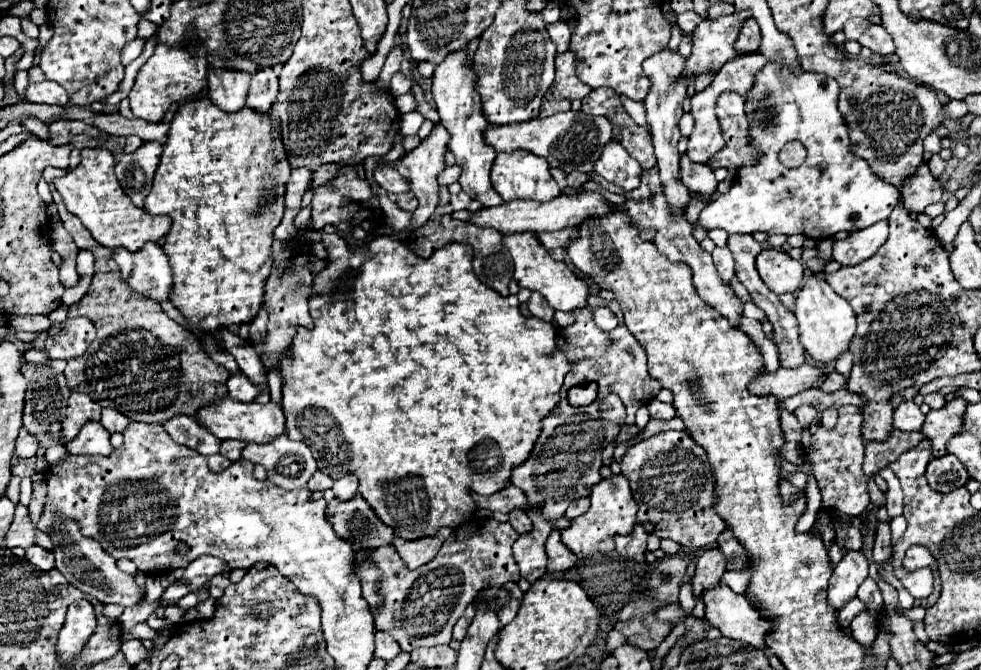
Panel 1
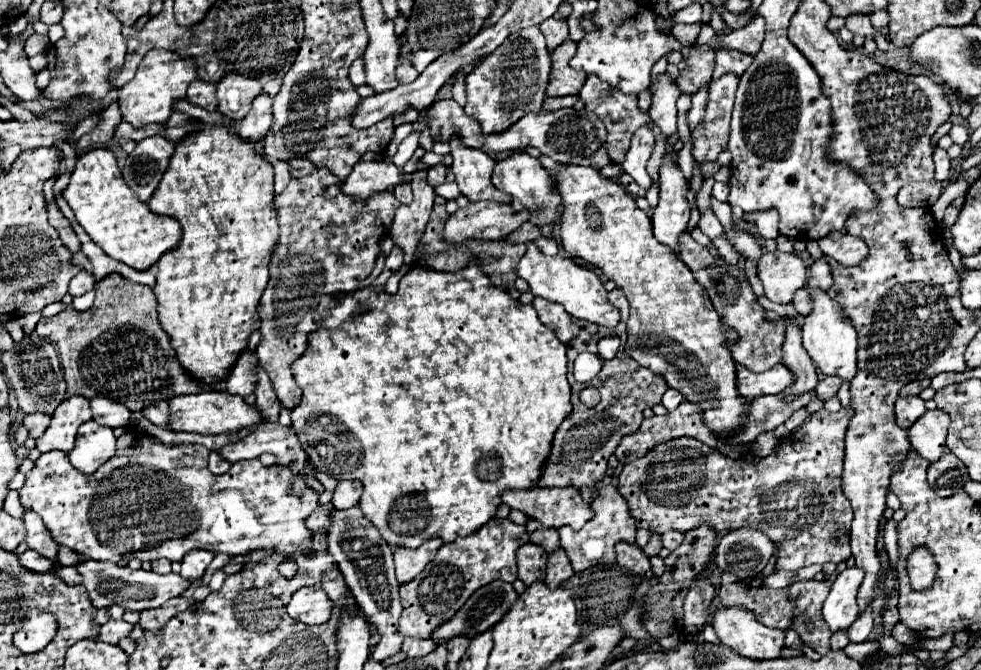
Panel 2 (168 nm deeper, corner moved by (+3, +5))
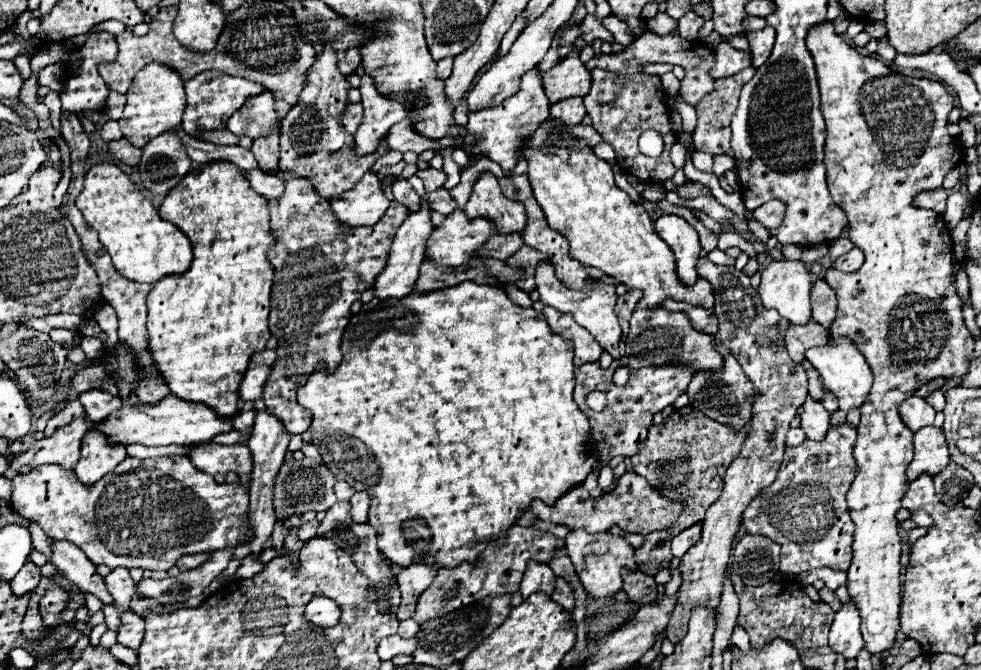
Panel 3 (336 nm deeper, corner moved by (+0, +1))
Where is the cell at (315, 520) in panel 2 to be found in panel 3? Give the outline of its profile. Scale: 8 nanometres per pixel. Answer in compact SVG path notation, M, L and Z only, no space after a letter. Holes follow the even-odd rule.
M314 519L314 521L308 521L308 523L302 523L300 529L298 529L298 539L300 539L300 541L312 539L312 537L316 535L316 525L318 525L316 519Z

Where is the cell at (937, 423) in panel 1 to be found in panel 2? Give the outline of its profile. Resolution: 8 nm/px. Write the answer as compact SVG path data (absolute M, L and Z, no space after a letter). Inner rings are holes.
M941 409L927 411L909 429L911 447L927 461L937 461L945 453L945 437L949 427L949 415Z

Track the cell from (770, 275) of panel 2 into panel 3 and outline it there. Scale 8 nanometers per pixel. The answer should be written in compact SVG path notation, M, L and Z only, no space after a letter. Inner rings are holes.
M772 261L762 269L762 283L758 287L758 297L764 307L776 309L792 325L806 325L810 321L810 289L812 275L802 261Z

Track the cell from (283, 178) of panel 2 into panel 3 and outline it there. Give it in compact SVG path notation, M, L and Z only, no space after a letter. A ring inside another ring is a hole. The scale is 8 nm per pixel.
M250 169L244 171L244 177L250 181L250 187L262 195L264 199L272 199L272 197L280 197L280 193L284 193L284 181L268 175L268 173L260 173L260 169Z

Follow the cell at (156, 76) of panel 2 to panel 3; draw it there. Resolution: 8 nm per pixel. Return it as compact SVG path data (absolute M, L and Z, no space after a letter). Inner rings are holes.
M158 63L146 65L136 75L126 97L128 97L128 103L120 119L120 129L122 129L122 135L134 147L144 147L156 135L180 125L180 119L186 107L186 93L184 93L184 81L174 69L168 69L166 65L158 65Z

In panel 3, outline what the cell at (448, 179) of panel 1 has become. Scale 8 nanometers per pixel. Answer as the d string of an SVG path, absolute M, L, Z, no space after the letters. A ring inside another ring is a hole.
M428 167L428 169L424 169L424 171L418 171L416 175L424 181L426 191L436 191L436 189L440 189L440 187L444 185L444 181L446 181L446 173L444 173L444 171L436 171L436 169L432 169L432 167Z

